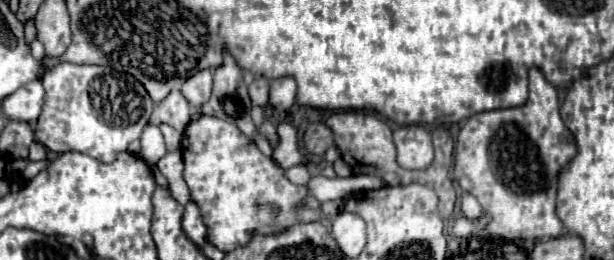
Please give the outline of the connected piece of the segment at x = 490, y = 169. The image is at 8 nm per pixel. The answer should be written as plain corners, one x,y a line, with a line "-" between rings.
532,67
530,69
530,97
524,105
520,107
510,107
510,109
494,109
494,111
484,111
484,113
476,113
472,115
464,127
460,129
458,133
458,143
456,143
456,165
454,165
454,177
458,179
460,187
468,193
472,193
484,211
488,211
492,215
492,223
488,225
488,231
490,235
494,237
502,237
502,239
548,239
548,237
558,237
564,233
564,227
562,227
562,221
556,217
556,177
558,177
558,171
574,157
576,153
576,145
572,141
572,135
566,135
566,127
560,119
560,113
558,113
558,95
556,95
556,89
554,85
550,85
544,77
544,73
538,69
538,67

